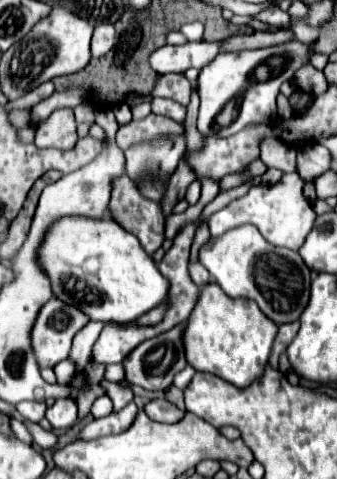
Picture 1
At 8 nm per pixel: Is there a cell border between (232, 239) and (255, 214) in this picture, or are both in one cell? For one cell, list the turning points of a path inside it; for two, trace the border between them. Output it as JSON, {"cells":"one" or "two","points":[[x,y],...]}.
{"cells":"two","points":[[212,237],[221,237],[227,230],[250,224],[256,226],[263,235],[263,238],[273,244],[273,246],[299,251]]}

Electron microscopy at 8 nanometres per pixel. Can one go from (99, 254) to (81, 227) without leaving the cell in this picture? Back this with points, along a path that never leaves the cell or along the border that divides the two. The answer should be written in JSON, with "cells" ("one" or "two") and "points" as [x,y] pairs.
{"cells":"one","points":[[93,241]]}

